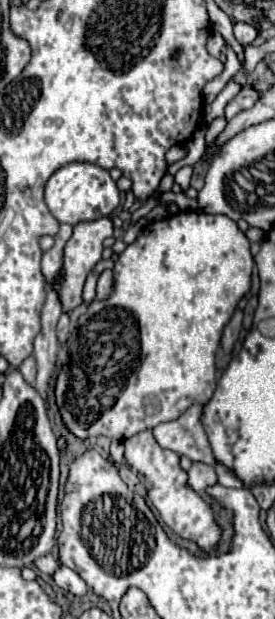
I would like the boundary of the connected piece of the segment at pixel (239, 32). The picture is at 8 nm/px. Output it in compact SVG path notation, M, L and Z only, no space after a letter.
M236 23L234 25L234 37L240 45L250 45L258 37L258 31L250 23Z

